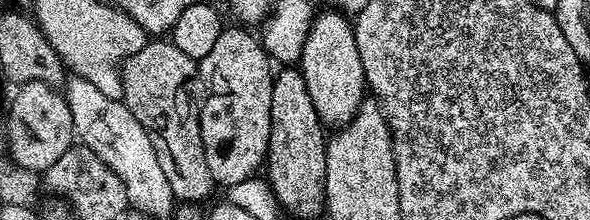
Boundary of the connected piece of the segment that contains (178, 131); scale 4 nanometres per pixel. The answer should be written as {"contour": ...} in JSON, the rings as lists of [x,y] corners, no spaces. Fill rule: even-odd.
{"contour":[[[170,40],[147,41],[140,52],[130,55],[120,66],[122,101],[151,138],[152,148],[175,199],[182,201],[183,198],[186,202],[198,202],[216,190],[204,156],[198,116],[195,107],[190,107],[190,98],[186,95],[186,81],[193,79],[195,74],[195,59],[184,56],[184,52],[180,52],[180,48],[176,48]]]}

